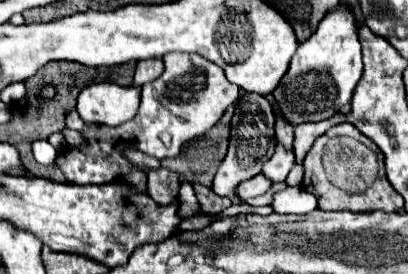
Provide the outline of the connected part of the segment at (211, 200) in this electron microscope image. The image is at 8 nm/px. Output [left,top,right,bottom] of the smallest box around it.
[193,183,232,214]

